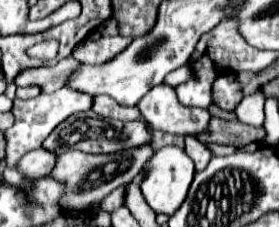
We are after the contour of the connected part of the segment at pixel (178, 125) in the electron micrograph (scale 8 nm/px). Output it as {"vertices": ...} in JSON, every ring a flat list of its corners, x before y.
{"vertices":[[167,84,155,86,147,96,143,96,137,108,153,130,163,130,179,136,199,136,209,130,211,114,203,108,183,106,177,100,175,90]]}

